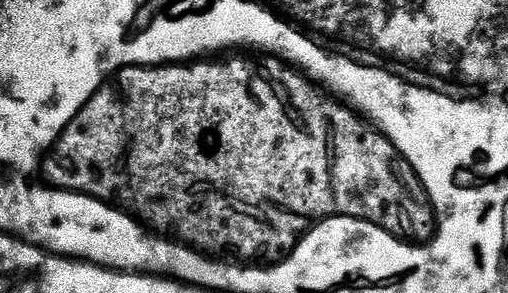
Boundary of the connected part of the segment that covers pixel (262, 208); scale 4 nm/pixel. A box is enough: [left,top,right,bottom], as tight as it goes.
[42,55,445,273]

